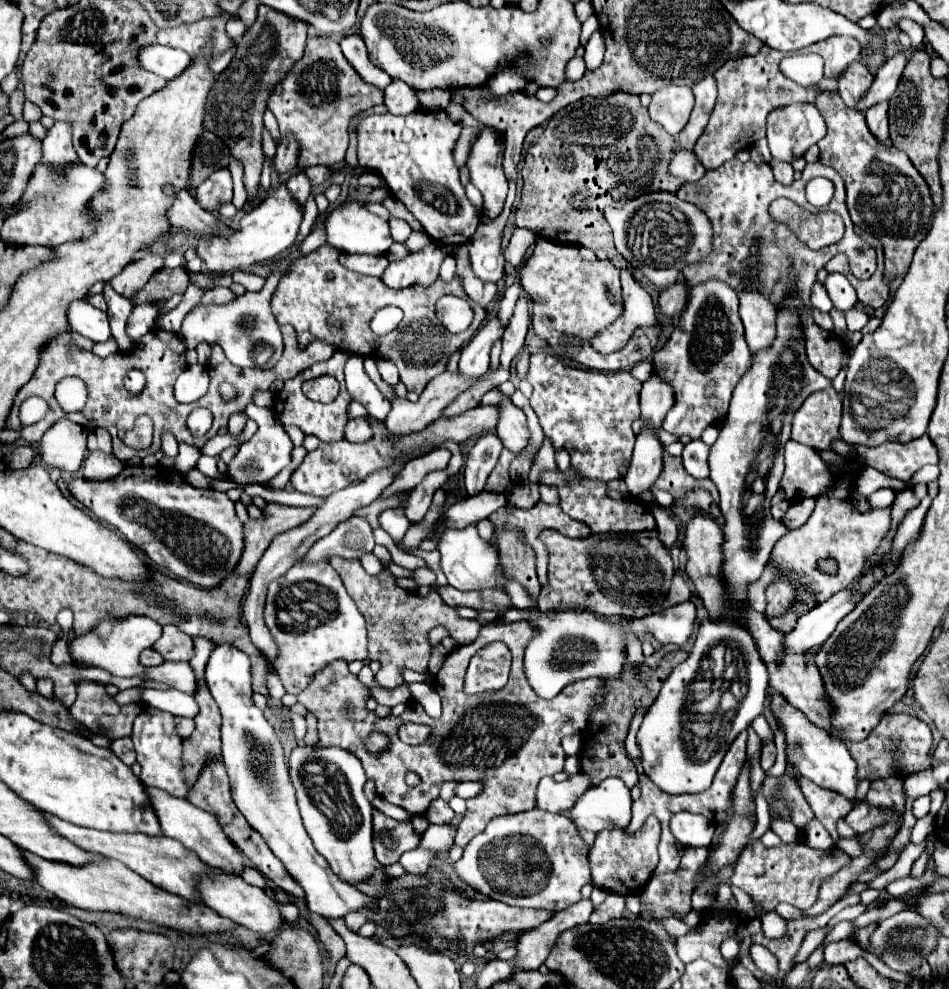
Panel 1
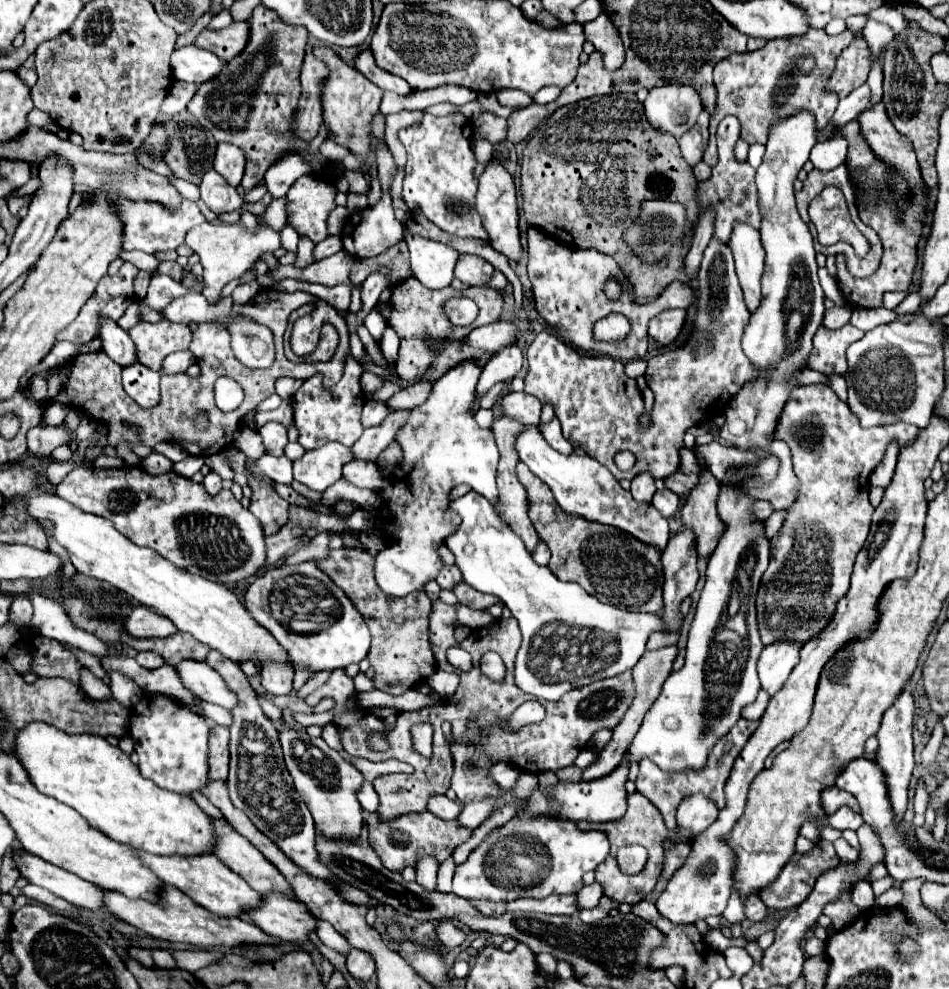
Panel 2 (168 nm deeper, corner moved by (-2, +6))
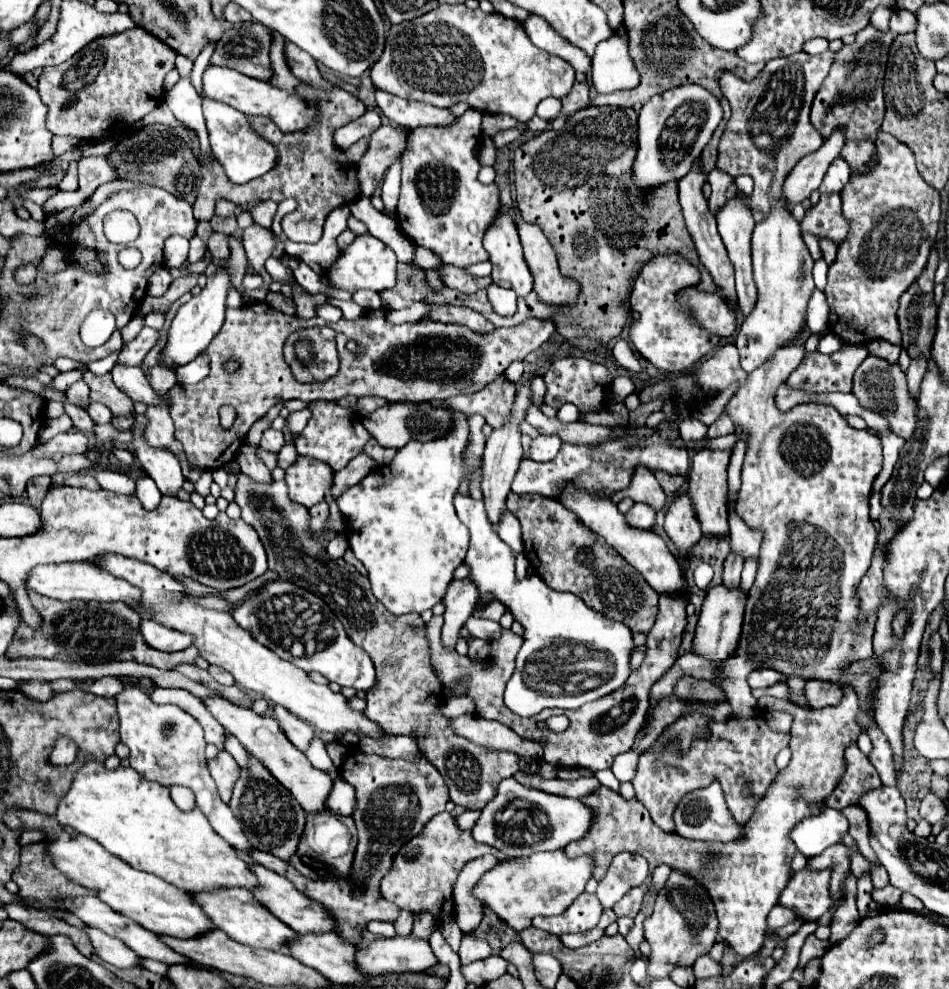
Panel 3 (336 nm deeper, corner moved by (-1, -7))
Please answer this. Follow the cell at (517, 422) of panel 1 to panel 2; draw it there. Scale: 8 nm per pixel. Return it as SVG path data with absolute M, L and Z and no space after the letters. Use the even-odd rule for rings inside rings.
M527 425L525 431L517 437L517 453L519 459L531 469L531 473L535 473L543 483L549 485L563 511L627 531L639 541L657 547L659 551L665 549L669 541L667 519L661 517L661 513L657 513L653 505L643 505L643 511L639 511L639 503L631 497L631 493L625 491L619 485L619 481L609 473L609 469L603 467L597 459L577 457L577 455L565 457L557 453L547 445L547 441L541 437L535 425Z

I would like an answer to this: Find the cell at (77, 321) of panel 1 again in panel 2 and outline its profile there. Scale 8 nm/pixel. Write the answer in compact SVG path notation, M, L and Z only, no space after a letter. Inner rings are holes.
M103 319L101 321L101 333L99 337L103 339L103 351L121 367L133 365L137 359L137 349L127 331L123 331L115 321Z

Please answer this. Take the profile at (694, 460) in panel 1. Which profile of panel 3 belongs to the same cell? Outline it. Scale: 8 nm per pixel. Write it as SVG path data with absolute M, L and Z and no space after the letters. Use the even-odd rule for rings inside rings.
M734 508L728 510L728 520L730 520L730 546L732 552L742 554L744 558L750 556L758 556L760 552L760 544L762 544L762 532L758 528L750 528L738 514Z

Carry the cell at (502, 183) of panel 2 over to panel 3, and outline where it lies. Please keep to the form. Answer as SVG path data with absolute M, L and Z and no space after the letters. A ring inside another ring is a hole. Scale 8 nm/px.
M500 210L484 234L484 248L492 262L492 280L502 288L512 288L518 296L532 290L532 274L522 256L522 244L514 218Z

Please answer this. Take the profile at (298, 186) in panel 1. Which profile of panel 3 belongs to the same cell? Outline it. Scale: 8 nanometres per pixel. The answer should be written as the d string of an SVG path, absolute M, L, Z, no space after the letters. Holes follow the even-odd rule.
M252 224L248 228L242 230L242 244L246 248L246 256L252 264L252 268L262 276L263 288L267 291L272 283L272 278L264 268L266 258L272 256L274 248L276 248L276 236L270 228L260 226L260 224Z

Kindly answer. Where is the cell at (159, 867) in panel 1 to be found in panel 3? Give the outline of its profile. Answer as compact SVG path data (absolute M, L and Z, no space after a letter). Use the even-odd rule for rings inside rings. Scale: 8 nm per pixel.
M214 888L208 892L192 894L192 898L196 904L200 904L204 914L212 920L216 928L226 932L230 938L234 938L240 944L280 952L284 944L290 938L294 938L294 930L288 928L284 922L280 922L276 916L272 916L264 906L260 906L246 888Z

